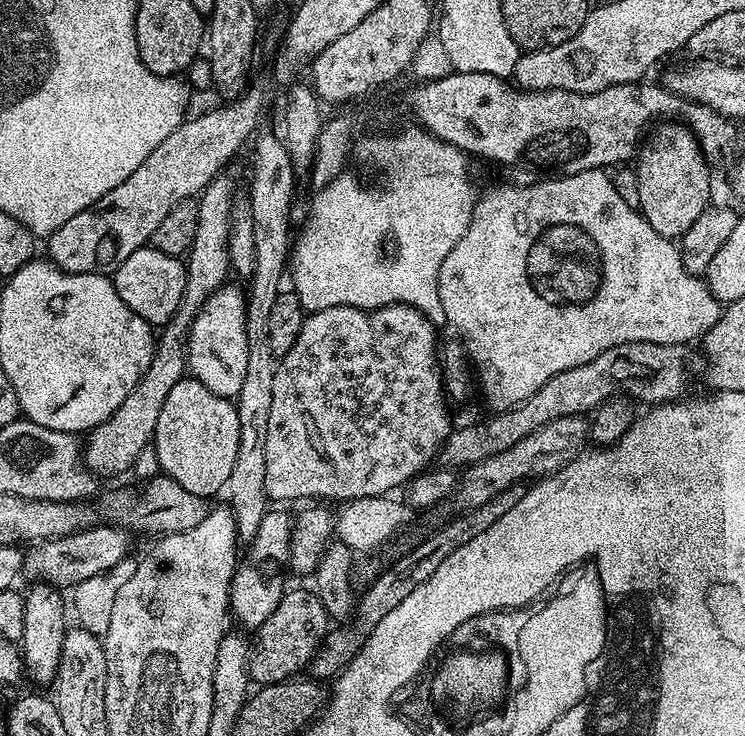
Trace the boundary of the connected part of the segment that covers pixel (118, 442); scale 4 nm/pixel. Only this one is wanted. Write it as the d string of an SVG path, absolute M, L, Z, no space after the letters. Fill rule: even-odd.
M221 174L213 178L198 197L198 230L194 230L194 242L186 253L188 273L186 274L186 290L182 294L182 302L171 320L163 325L161 332L164 333L159 333L154 358L150 362L146 374L142 374L138 386L134 386L134 390L130 390L130 394L126 394L126 399L122 402L122 406L118 406L118 410L114 410L111 418L87 433L86 439L83 441L84 464L97 477L120 476L123 472L128 472L135 466L136 459L144 451L149 451L152 435L158 426L158 414L162 414L162 405L165 404L170 390L174 390L176 383L185 379L188 367L188 329L192 326L192 320L196 317L196 311L206 303L209 294L220 289L230 276L228 233L232 230L232 199L237 195L238 188L236 188L235 182L228 177L228 174Z

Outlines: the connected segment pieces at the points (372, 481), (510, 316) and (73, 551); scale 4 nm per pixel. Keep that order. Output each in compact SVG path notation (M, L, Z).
M387 304L381 308L367 309L355 308L354 306L330 306L330 310L318 310L311 314L305 315L304 325L298 334L298 342L294 342L294 346L290 346L290 350L285 356L279 357L276 365L276 373L274 374L274 399L270 405L270 422L266 425L266 494L269 501L284 502L280 500L304 500L300 502L308 502L311 496L317 496L317 501L324 502L324 499L336 500L335 502L343 502L345 500L357 500L358 498L366 498L367 496L386 496L395 493L395 488L403 489L415 476L420 475L429 467L428 464L432 459L441 455L444 443L448 440L448 435L454 431L454 423L452 424L452 416L448 413L449 397L444 390L444 378L440 371L440 361L438 359L438 344L436 348L436 328L437 325L429 320L423 312L419 312L414 306L409 304Z
M591 168L585 172L574 172L571 174L561 175L561 180L544 180L537 179L532 185L517 185L511 182L504 182L501 188L492 188L488 193L481 195L476 201L476 209L470 218L470 226L466 230L466 234L462 234L462 242L458 242L458 246L454 246L454 250L450 250L450 254L446 254L446 262L442 262L442 270L438 270L438 298L442 302L442 310L444 311L444 320L454 331L457 332L459 343L462 345L471 367L474 369L475 379L480 380L480 388L484 391L484 396L488 399L488 404L492 410L507 410L513 408L516 404L521 404L523 400L528 400L530 394L534 394L538 390L542 390L542 386L546 386L546 382L550 382L550 378L554 378L554 374L562 374L562 370L570 370L574 366L582 366L586 362L590 362L594 358L598 358L598 354L602 354L602 350L610 350L610 346L622 346L626 342L658 342L659 344L682 344L691 345L691 340L699 341L714 326L714 322L718 322L722 305L720 301L714 298L714 294L710 294L710 290L699 276L692 276L682 266L682 258L680 257L679 247L673 241L667 240L662 234L658 234L658 230L654 230L654 226L650 226L644 222L642 215L635 207L628 205L628 200L612 185L612 180L608 177L607 171Z
M100 522L93 527L84 528L80 532L72 532L68 536L58 536L55 540L33 543L29 547L32 549L27 549L23 553L22 572L24 576L29 576L29 581L50 584L61 590L71 590L76 585L86 582L86 578L94 578L94 574L102 574L106 570L118 566L118 562L129 559L128 547L132 544L131 539L133 540L133 537L125 529Z

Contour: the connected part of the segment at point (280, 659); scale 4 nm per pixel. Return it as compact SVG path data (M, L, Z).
M289 587L284 593L282 602L278 602L274 614L270 614L270 618L266 618L266 622L262 622L262 626L255 629L254 635L251 637L248 650L249 677L260 686L265 684L282 684L286 680L293 679L297 674L303 673L300 672L303 668L305 671L311 665L312 656L320 649L320 644L329 631L330 617L317 593L312 590L307 592L304 588Z

